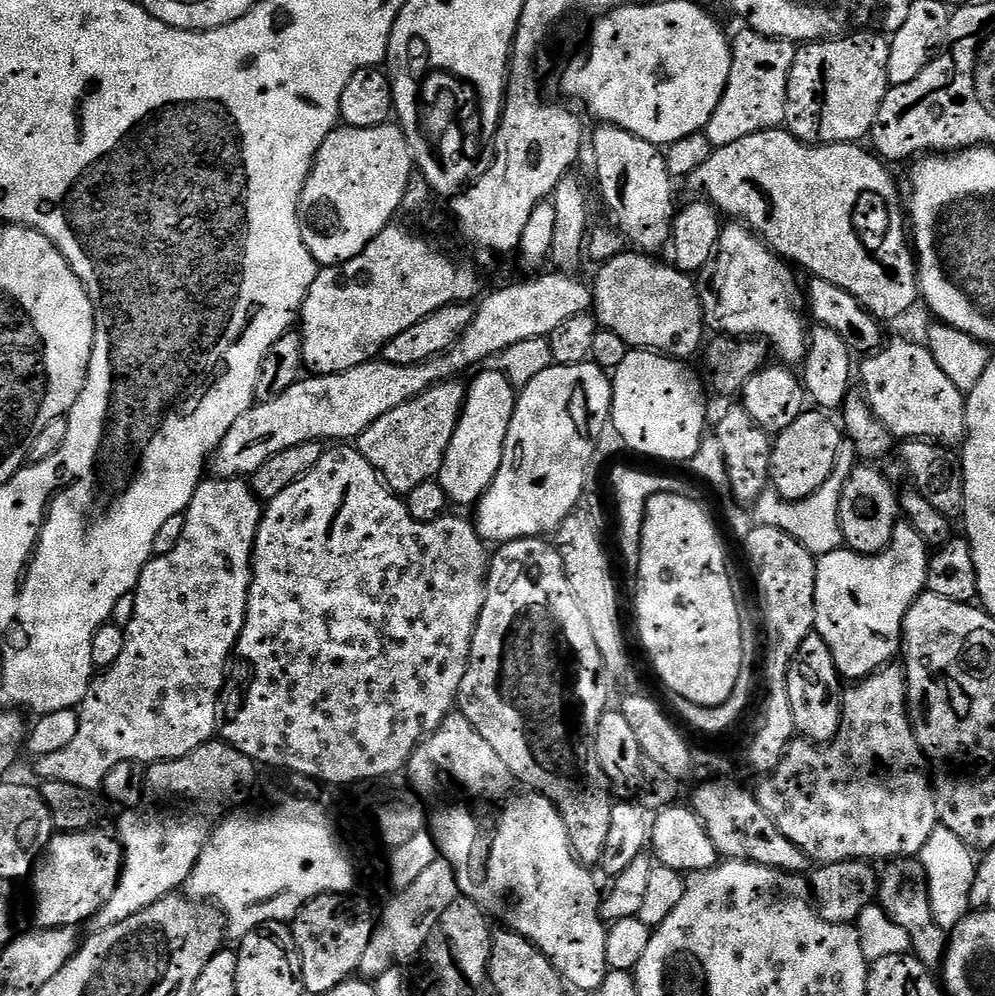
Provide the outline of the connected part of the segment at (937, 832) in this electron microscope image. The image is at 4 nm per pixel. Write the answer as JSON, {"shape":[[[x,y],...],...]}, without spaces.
{"shape":[[[938,826],[934,830],[934,834],[930,834],[930,838],[926,838],[926,846],[922,846],[918,857],[920,865],[924,867],[924,872],[928,876],[928,897],[930,898],[930,906],[934,914],[934,922],[938,926],[942,926],[946,930],[955,928],[959,920],[963,916],[968,915],[973,907],[974,901],[972,891],[974,890],[974,882],[976,881],[976,869],[978,860],[973,849],[966,846],[966,842],[962,842],[962,838],[958,838],[958,834],[954,834],[954,830]]]}

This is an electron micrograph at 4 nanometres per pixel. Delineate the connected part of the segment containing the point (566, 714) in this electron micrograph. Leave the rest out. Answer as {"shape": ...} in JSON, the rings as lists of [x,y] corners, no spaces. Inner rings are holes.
{"shape":[[[544,538],[507,540],[495,551],[491,553],[488,562],[488,582],[484,586],[484,605],[470,642],[468,665],[466,666],[466,674],[462,678],[458,708],[474,726],[474,730],[478,730],[478,734],[482,734],[482,738],[486,738],[486,742],[490,742],[490,747],[498,754],[498,758],[502,758],[502,762],[506,762],[512,775],[525,789],[539,792],[560,809],[560,815],[566,822],[566,830],[572,843],[572,855],[585,866],[596,866],[599,865],[602,850],[606,846],[606,834],[610,830],[610,814],[614,803],[607,787],[598,782],[598,765],[594,759],[592,741],[602,714],[609,711],[610,708],[610,704],[608,704],[608,679],[610,676],[604,667],[602,654],[598,650],[598,642],[594,642],[594,634],[590,634],[590,622],[586,622],[586,614],[572,589],[572,578],[566,574],[564,563],[560,557],[560,549],[556,547],[555,543]]]}

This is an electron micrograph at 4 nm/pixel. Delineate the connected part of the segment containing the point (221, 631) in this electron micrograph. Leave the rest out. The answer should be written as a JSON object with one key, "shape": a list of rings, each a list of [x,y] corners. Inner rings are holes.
{"shape":[[[209,478],[201,479],[199,486],[194,490],[194,498],[190,498],[188,503],[188,511],[183,513],[184,517],[184,529],[182,530],[182,538],[178,542],[178,546],[174,546],[174,550],[170,550],[170,554],[162,554],[161,556],[153,556],[149,560],[148,565],[142,570],[140,575],[140,581],[136,583],[134,589],[134,595],[136,601],[134,602],[134,618],[128,623],[128,627],[124,629],[124,645],[122,646],[122,654],[118,657],[118,662],[114,662],[114,666],[103,669],[93,679],[92,683],[88,685],[88,693],[82,698],[82,702],[78,706],[78,731],[74,733],[74,738],[71,739],[69,744],[65,746],[63,750],[58,750],[55,754],[46,754],[45,756],[39,757],[35,761],[36,772],[40,775],[39,779],[41,781],[53,780],[54,782],[70,782],[70,786],[78,786],[79,788],[87,788],[89,790],[96,790],[101,787],[104,783],[104,778],[110,770],[114,770],[114,766],[118,766],[122,762],[131,760],[140,766],[151,766],[161,760],[177,760],[182,758],[186,754],[190,754],[194,750],[198,750],[198,746],[207,744],[209,740],[213,739],[218,732],[218,724],[216,728],[216,703],[220,700],[220,687],[224,684],[224,671],[228,668],[228,659],[234,656],[236,652],[236,643],[238,638],[242,634],[242,626],[246,622],[246,606],[248,605],[248,587],[252,581],[252,544],[256,541],[256,531],[260,525],[260,518],[262,515],[262,501],[255,492],[252,491],[252,485],[247,479],[244,478]]]}

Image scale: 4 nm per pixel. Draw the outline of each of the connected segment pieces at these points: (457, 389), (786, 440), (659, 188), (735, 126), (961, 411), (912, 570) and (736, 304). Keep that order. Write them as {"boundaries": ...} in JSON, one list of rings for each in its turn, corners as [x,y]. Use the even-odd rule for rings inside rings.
{"boundaries":[[[[459,379],[445,380],[418,394],[418,398],[402,402],[402,406],[390,410],[390,414],[382,414],[382,418],[358,438],[360,453],[391,491],[406,494],[414,490],[414,486],[422,486],[422,482],[439,477],[450,438],[456,429],[456,419],[464,408],[466,388],[460,383]]],[[[805,410],[798,422],[793,422],[791,426],[786,426],[786,430],[775,433],[768,467],[770,484],[786,502],[804,500],[814,494],[814,490],[818,490],[818,486],[822,486],[822,482],[830,478],[830,470],[834,470],[834,458],[838,454],[842,428],[828,416],[831,415],[820,410]]],[[[600,124],[597,132],[590,136],[590,144],[596,147],[596,180],[600,183],[600,196],[606,207],[612,211],[615,227],[626,237],[633,249],[645,254],[660,254],[669,247],[672,238],[672,183],[674,177],[667,170],[665,153],[657,145],[646,142],[634,134],[612,124]]],[[[747,26],[741,28],[731,41],[730,78],[727,79],[726,90],[704,131],[715,149],[738,142],[739,138],[750,134],[781,127],[786,116],[789,76],[797,49],[795,43],[772,39]]],[[[896,340],[893,344],[885,343],[879,350],[871,353],[864,365],[859,365],[858,380],[862,385],[862,391],[867,399],[872,413],[886,426],[886,430],[897,441],[907,440],[927,440],[933,444],[942,444],[945,446],[956,446],[956,443],[965,439],[968,431],[966,422],[966,403],[965,393],[958,390],[946,376],[942,366],[934,362],[934,354],[923,344],[911,344],[908,340]]],[[[900,522],[900,523],[897,523],[895,527],[893,527],[890,533],[890,539],[892,539],[892,541],[890,541],[889,544],[887,541],[886,547],[883,550],[875,554],[864,554],[864,555],[861,555],[859,558],[852,558],[856,560],[836,560],[840,558],[837,558],[835,555],[830,555],[830,556],[819,557],[819,559],[817,559],[817,562],[816,562],[816,585],[814,586],[814,606],[816,607],[816,627],[814,631],[817,632],[817,634],[819,634],[820,637],[826,642],[826,646],[830,646],[830,654],[834,654],[834,666],[840,672],[841,677],[843,677],[843,679],[848,682],[859,682],[861,680],[866,679],[866,677],[871,676],[872,673],[876,672],[879,668],[883,668],[893,663],[893,661],[895,661],[897,657],[901,655],[904,619],[906,618],[906,614],[910,610],[910,606],[912,605],[912,603],[915,602],[918,599],[918,597],[920,597],[921,592],[925,591],[925,589],[927,589],[928,587],[928,558],[930,555],[930,549],[929,549],[928,543],[926,543],[925,540],[922,538],[922,534],[918,534],[918,530],[914,530],[914,526],[908,524],[907,522]]],[[[728,222],[720,230],[714,268],[720,271],[720,289],[716,301],[707,305],[705,325],[716,334],[763,338],[777,361],[788,366],[803,365],[810,343],[810,324],[805,316],[806,292],[792,273],[793,265],[773,252],[751,228]]]]}

